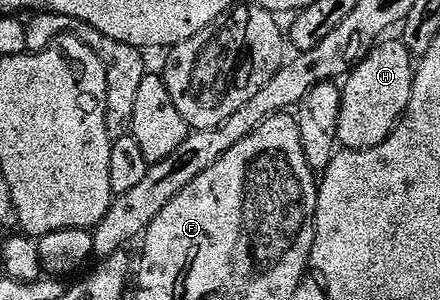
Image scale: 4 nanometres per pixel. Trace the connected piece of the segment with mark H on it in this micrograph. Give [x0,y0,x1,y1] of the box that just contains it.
[337,41,415,150]

